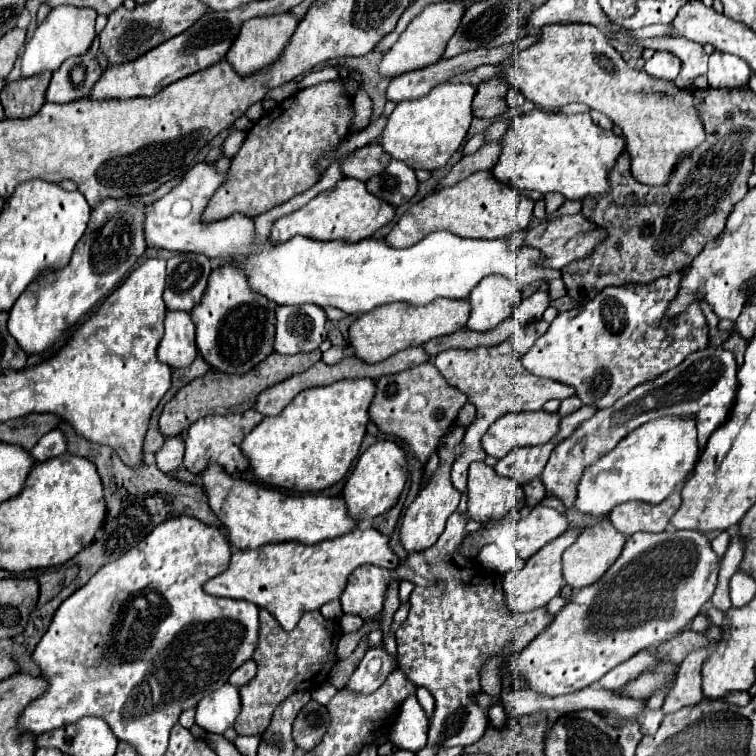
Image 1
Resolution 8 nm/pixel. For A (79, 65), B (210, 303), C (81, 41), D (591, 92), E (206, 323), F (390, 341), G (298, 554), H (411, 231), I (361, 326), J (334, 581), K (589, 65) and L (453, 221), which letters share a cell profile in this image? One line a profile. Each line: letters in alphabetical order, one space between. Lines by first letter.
A
B E
C
D K
F I
G J
H L

